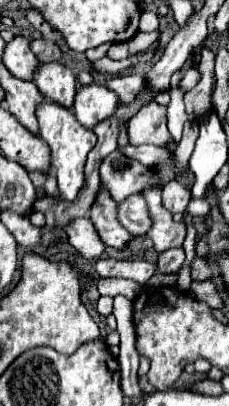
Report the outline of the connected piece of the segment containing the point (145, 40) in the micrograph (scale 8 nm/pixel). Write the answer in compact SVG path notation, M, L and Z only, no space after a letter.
M137 32L133 39L128 41L128 50L129 53L133 53L133 55L137 55L139 51L147 51L149 49L149 45L155 41L155 39L159 38L159 32Z

